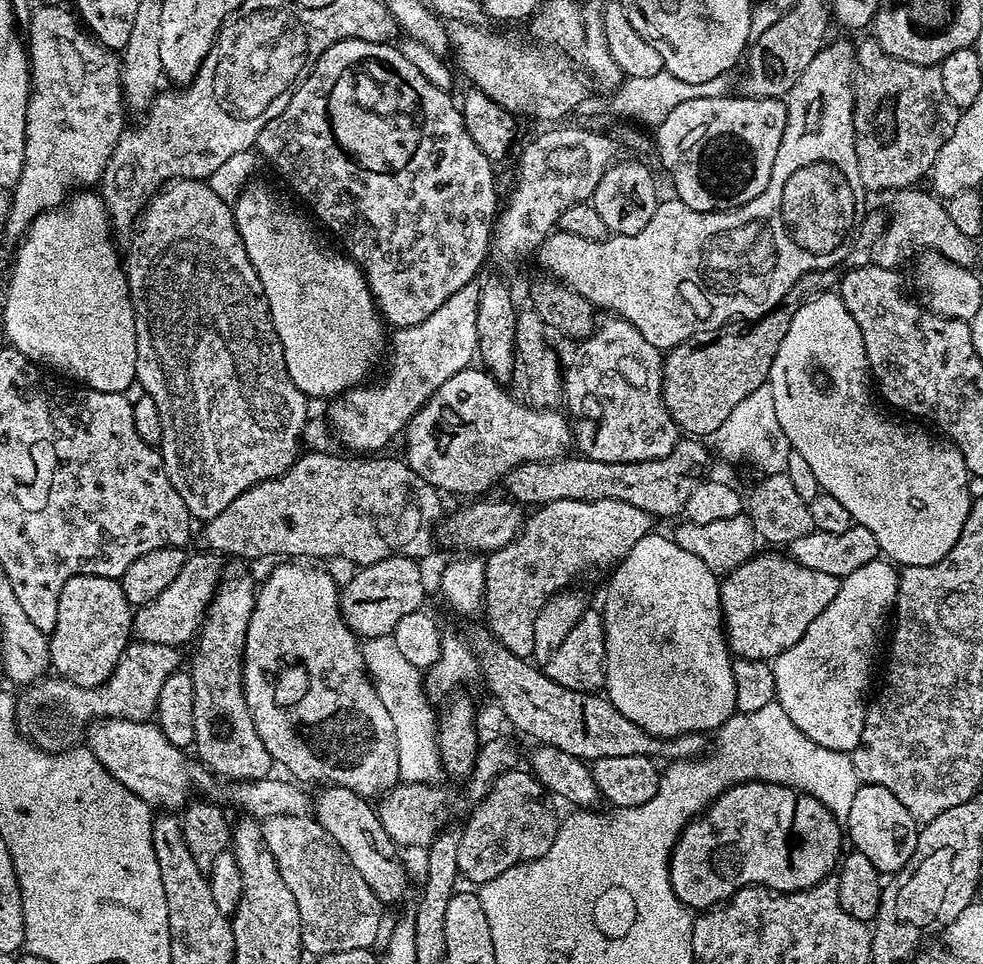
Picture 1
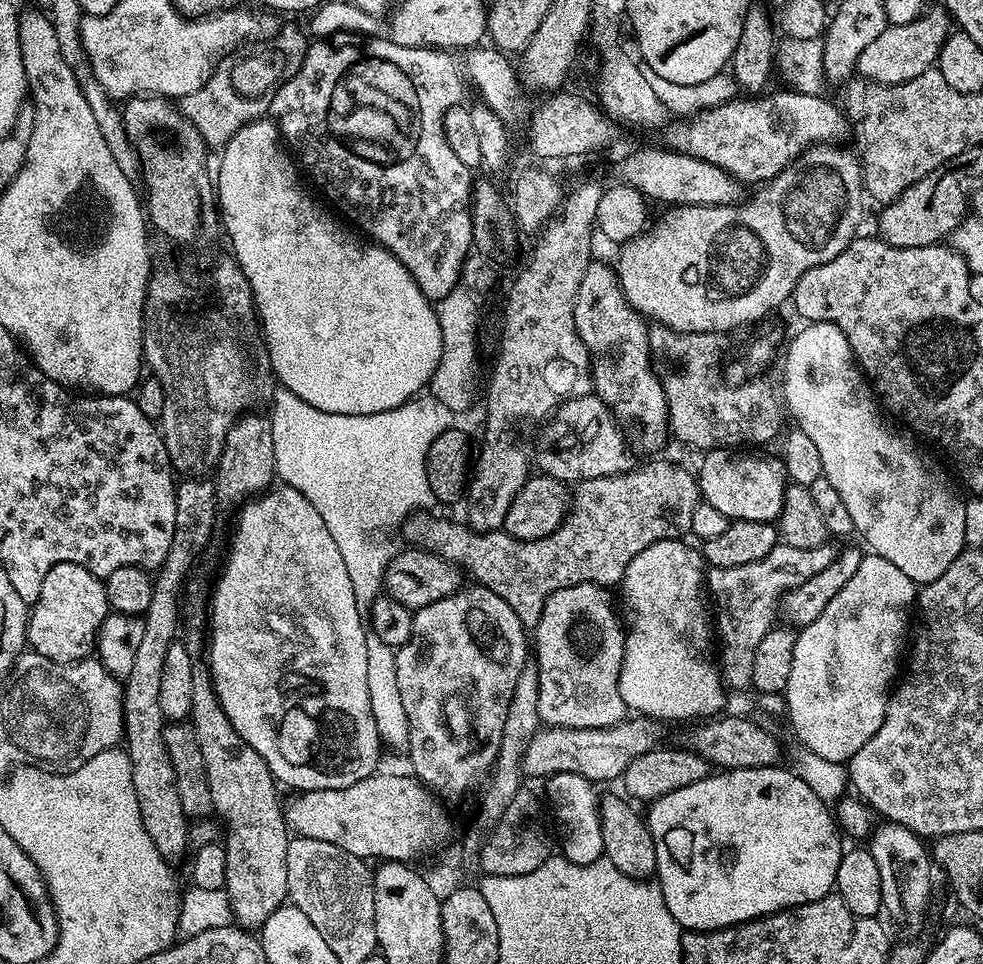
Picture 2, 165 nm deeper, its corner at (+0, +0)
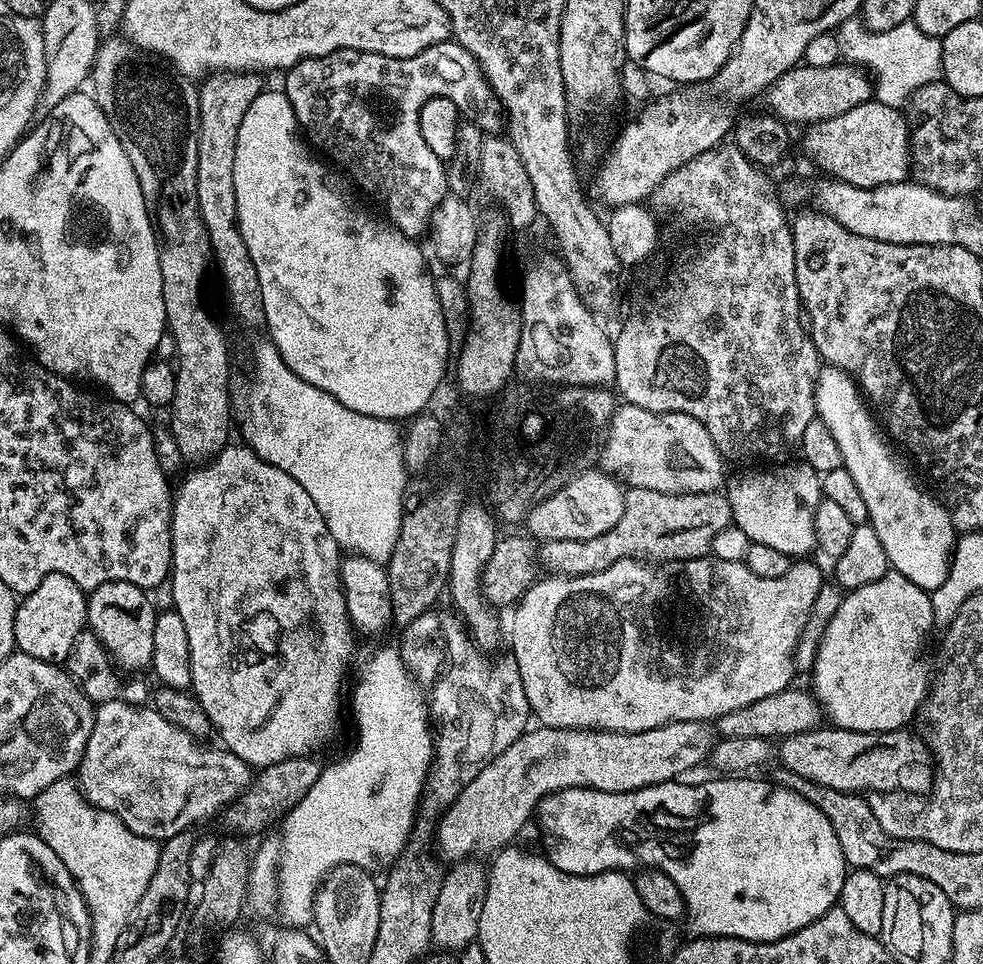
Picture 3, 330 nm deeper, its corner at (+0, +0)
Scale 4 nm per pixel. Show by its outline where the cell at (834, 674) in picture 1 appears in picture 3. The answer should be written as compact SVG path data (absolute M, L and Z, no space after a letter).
M889 570L882 578L878 578L878 582L870 582L870 586L858 586L851 589L843 597L838 612L830 618L829 624L826 626L824 637L821 644L816 646L816 660L810 671L812 677L811 691L819 702L823 715L828 716L833 725L846 730L854 730L855 732L895 732L903 729L904 724L911 716L915 717L919 713L920 705L924 703L930 692L930 685L934 675L933 665L928 665L928 656L924 653L924 643L928 640L928 635L934 629L934 621L932 618L932 598L923 588L914 586L914 582L910 582L910 578L906 578L900 572Z

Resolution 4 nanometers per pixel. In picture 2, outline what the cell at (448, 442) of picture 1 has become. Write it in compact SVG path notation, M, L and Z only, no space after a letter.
M595 394L566 401L541 427L545 428L540 432L539 471L563 482L579 482L629 471L633 467L632 456L619 426L612 409Z

